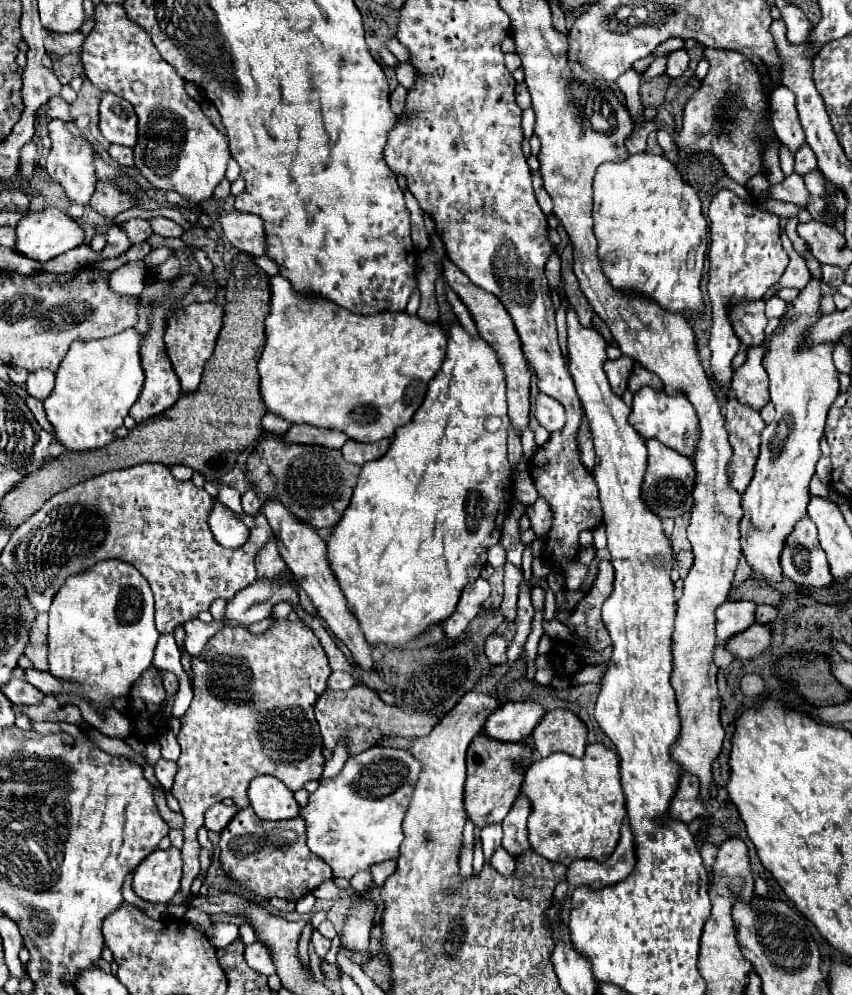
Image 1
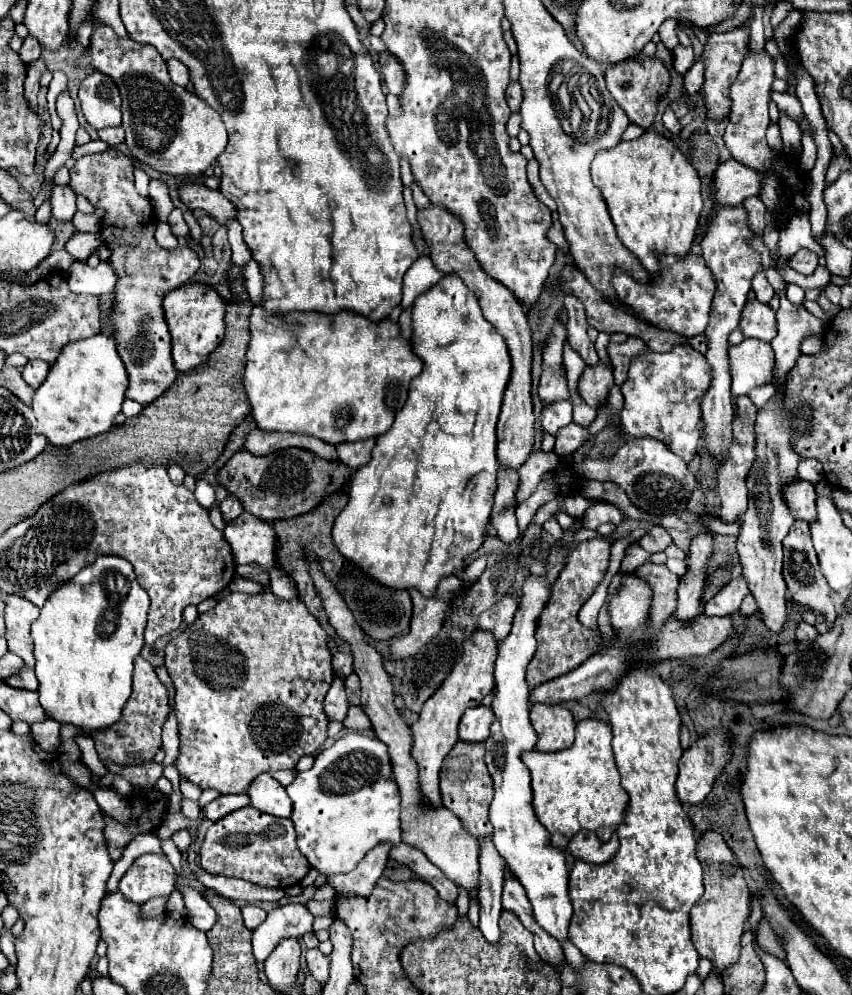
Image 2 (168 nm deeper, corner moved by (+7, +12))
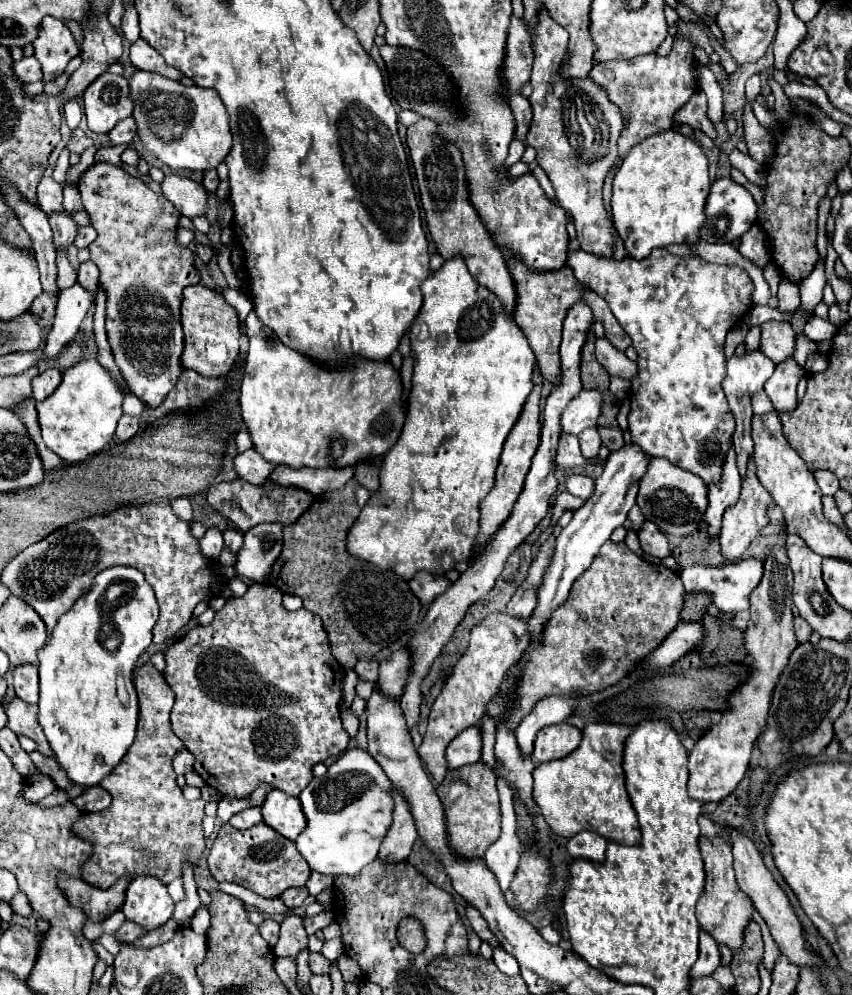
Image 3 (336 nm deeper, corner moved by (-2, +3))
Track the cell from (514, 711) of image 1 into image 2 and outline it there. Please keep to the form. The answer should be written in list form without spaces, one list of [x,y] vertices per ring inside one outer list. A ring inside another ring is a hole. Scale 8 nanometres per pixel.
[[[475,706],[463,714],[459,724],[459,738],[465,742],[483,742],[491,734],[491,724],[495,720],[491,706]]]

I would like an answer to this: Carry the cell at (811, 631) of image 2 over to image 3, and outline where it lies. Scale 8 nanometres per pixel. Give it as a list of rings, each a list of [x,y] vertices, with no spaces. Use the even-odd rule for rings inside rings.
[[[796,615],[796,617],[794,617],[794,629],[796,629],[796,637],[798,637],[798,641],[800,641],[800,643],[808,641],[808,637],[812,635],[810,625],[808,625],[800,615]]]

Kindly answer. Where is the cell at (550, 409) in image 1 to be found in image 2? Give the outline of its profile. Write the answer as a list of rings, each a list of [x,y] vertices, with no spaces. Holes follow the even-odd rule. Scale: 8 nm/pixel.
[[[569,400],[551,402],[549,406],[545,406],[541,410],[541,426],[543,426],[543,430],[547,430],[549,434],[555,436],[559,428],[563,428],[571,422],[571,414],[573,414],[573,408],[571,408]]]

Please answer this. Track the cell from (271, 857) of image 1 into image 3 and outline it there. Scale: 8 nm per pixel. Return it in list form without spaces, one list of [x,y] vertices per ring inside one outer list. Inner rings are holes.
[[[224,823],[210,849],[208,865],[218,883],[232,881],[268,899],[280,897],[290,887],[304,887],[310,877],[310,867],[296,845],[286,837],[280,837],[268,825],[256,825],[248,831],[240,831],[230,823]]]

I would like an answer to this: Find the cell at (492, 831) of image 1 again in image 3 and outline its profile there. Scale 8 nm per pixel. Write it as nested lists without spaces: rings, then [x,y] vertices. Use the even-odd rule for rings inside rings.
[[[494,949],[494,963],[496,967],[504,973],[504,975],[520,975],[520,967],[518,967],[518,961],[516,957],[512,957],[510,953],[506,953],[504,949]]]

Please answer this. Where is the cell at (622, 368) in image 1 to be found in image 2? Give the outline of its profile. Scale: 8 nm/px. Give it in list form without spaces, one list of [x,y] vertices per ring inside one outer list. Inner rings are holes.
[[[599,362],[599,364],[587,366],[583,370],[583,378],[579,380],[579,392],[589,406],[597,408],[599,402],[603,398],[607,398],[613,384],[615,384],[613,382],[613,366]]]

